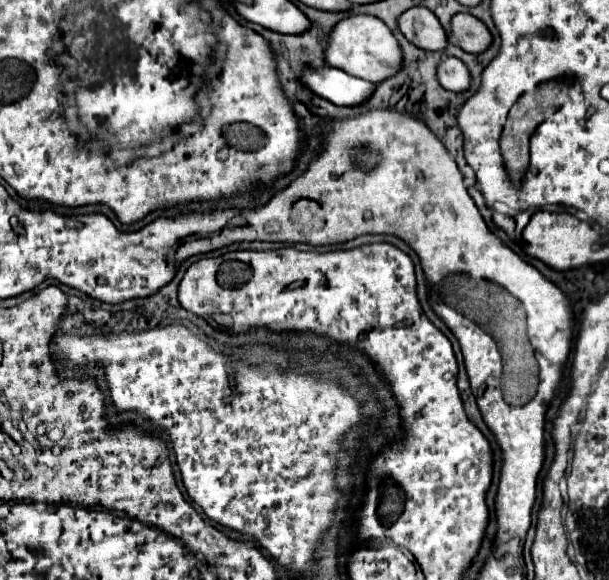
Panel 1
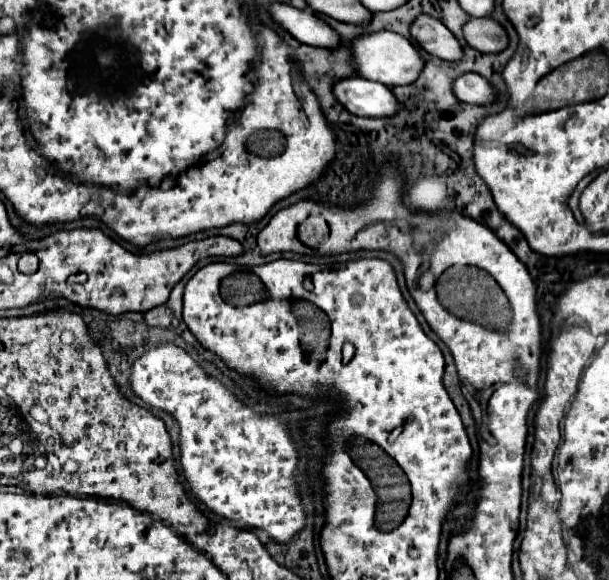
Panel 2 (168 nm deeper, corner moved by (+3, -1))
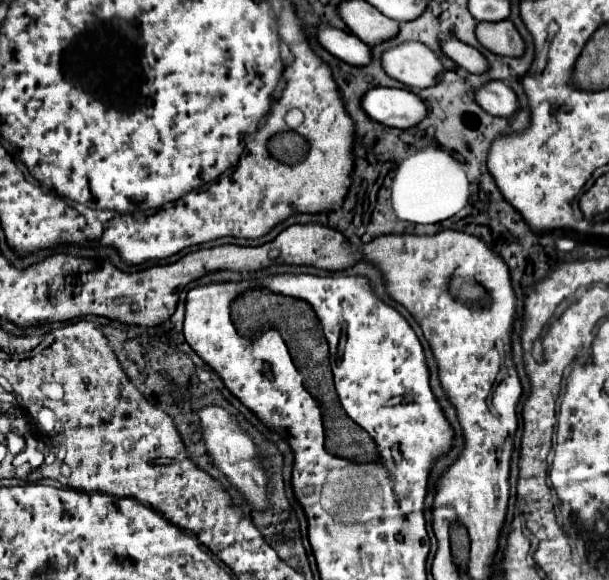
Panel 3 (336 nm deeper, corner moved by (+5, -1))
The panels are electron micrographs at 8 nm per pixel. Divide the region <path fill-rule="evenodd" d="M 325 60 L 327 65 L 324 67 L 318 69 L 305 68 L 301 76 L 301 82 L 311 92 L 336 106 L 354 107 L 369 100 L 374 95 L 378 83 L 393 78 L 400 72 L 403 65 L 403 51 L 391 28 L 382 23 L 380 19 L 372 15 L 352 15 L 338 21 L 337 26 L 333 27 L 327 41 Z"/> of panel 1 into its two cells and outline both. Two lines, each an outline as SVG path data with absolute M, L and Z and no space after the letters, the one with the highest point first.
M352 15L333 27L325 51L327 66L378 84L396 76L403 65L402 47L389 26L372 15Z
M324 66L318 69L305 68L301 82L311 92L336 106L360 106L374 95L377 85L350 76L338 68Z

